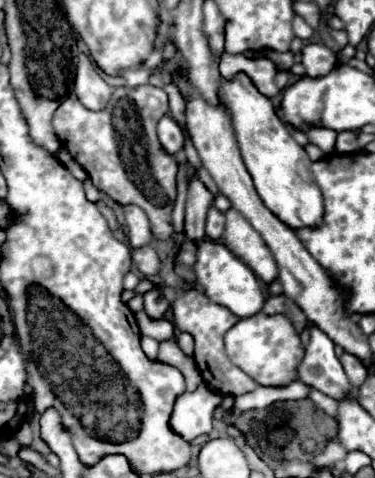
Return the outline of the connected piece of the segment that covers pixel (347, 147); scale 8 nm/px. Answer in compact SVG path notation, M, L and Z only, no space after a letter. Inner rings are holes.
M340 132L336 138L336 146L334 152L338 154L348 154L348 152L356 152L358 150L358 140L354 132Z

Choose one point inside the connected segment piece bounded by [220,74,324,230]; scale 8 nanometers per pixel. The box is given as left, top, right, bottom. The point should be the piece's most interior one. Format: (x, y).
(280, 169)

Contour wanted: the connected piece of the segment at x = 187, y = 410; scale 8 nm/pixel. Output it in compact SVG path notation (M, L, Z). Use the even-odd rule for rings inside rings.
M200 384L194 392L184 392L176 398L170 414L170 428L186 442L212 430L212 412L222 402L222 396Z

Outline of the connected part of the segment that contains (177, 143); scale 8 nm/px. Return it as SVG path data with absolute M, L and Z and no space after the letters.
M164 116L164 118L158 122L158 140L160 140L162 148L164 148L168 154L176 154L178 150L182 150L182 146L184 146L184 134L182 134L182 130L180 130L180 126L176 124L174 118Z

